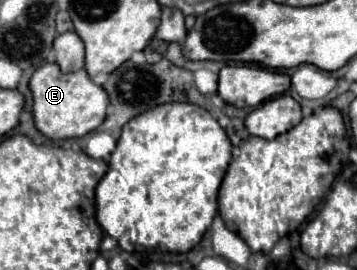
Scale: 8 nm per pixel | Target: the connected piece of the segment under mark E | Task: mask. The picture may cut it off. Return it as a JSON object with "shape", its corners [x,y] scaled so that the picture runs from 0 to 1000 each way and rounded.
{"shape":[[[129,233],[95,263],[84,330],[95,352],[95,456],[106,485],[140,515],[235,507],[241,493],[280,470],[297,441],[308,359],[297,359],[297,337],[269,315],[235,256],[179,278],[157,233]]]}

